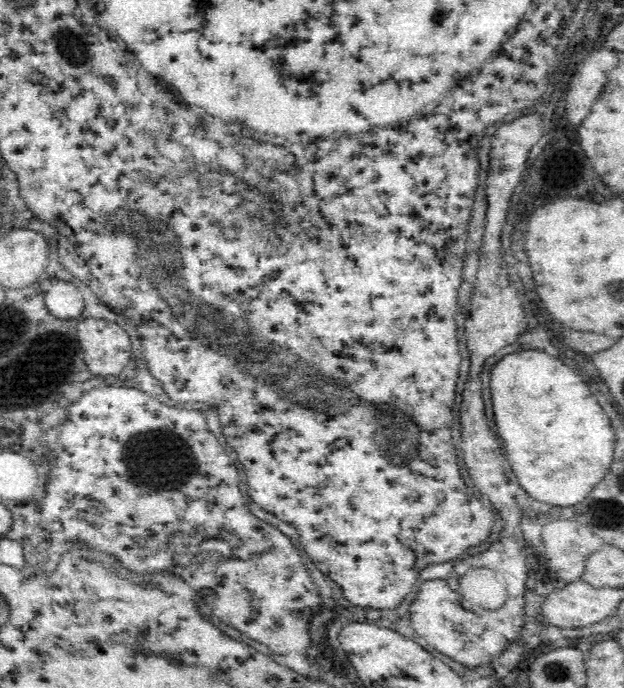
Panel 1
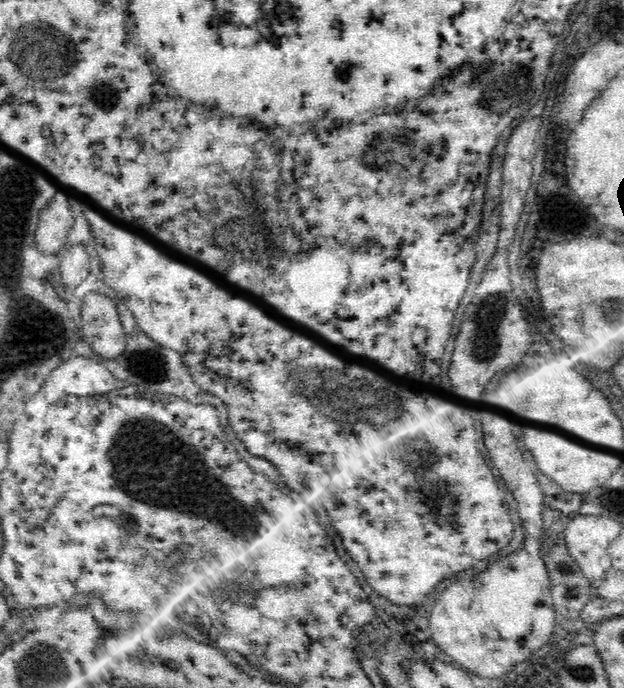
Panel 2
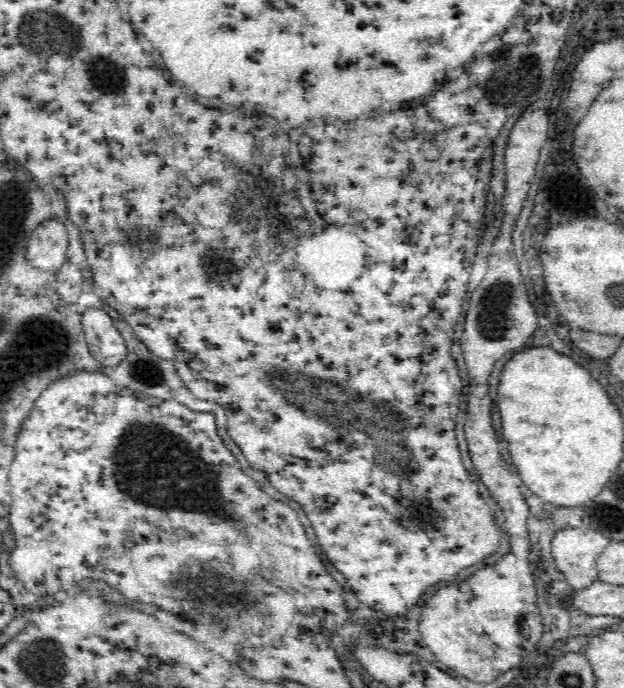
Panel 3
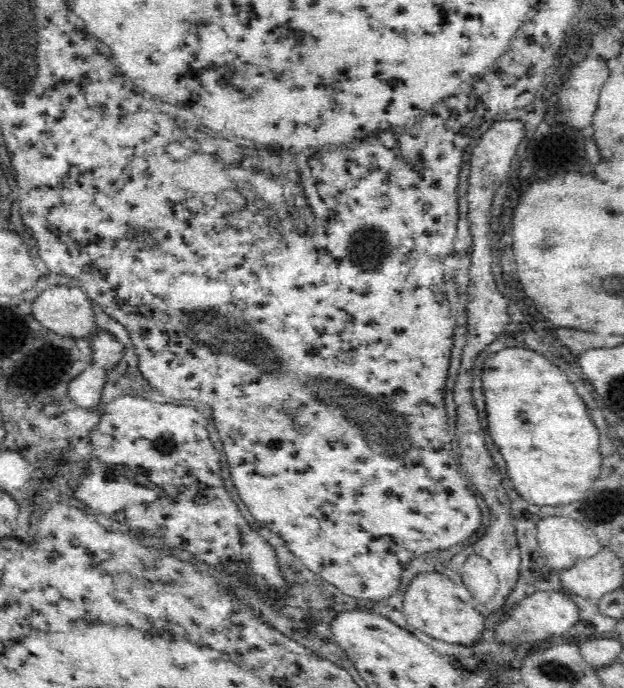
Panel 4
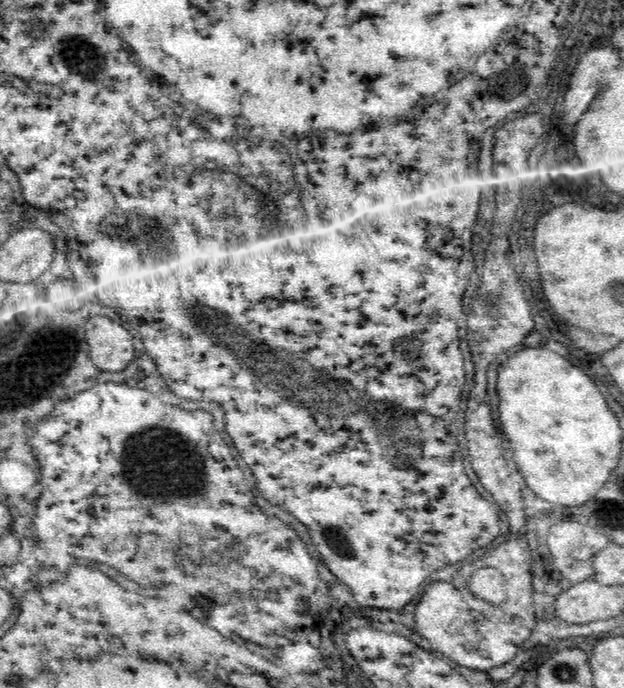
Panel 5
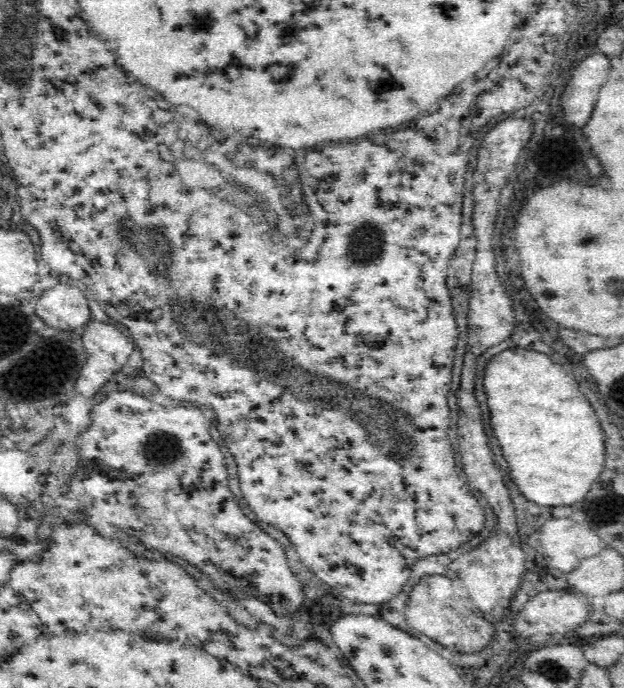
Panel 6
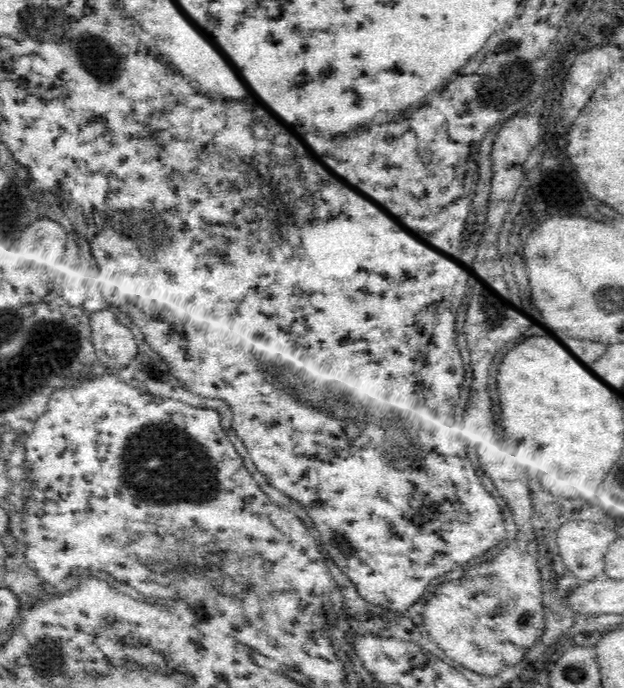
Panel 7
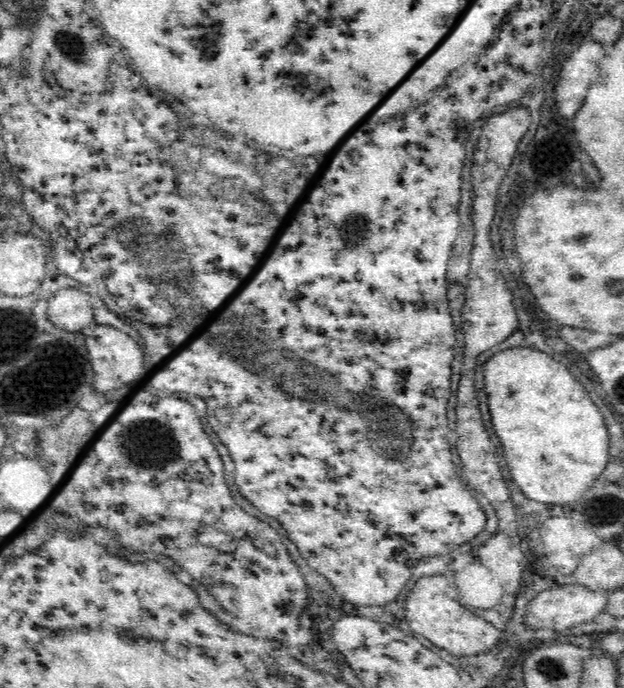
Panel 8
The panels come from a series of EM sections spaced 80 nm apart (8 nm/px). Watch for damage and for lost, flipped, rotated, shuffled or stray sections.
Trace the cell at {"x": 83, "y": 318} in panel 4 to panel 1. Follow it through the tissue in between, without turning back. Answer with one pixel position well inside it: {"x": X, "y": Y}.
{"x": 64, "y": 301}

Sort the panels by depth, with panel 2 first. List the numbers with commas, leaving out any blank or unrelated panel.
2, 3, 7, 5, 1, 8, 6, 4

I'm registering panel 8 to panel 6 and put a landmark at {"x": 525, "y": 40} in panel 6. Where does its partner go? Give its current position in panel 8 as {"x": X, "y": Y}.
{"x": 514, "y": 30}

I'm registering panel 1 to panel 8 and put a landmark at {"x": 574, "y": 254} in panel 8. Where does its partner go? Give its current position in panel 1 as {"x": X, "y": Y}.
{"x": 577, "y": 257}

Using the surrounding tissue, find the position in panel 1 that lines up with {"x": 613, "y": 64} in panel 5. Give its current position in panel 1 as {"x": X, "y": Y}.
{"x": 617, "y": 63}

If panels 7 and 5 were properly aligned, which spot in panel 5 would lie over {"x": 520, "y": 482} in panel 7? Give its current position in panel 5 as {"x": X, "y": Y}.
{"x": 514, "y": 486}

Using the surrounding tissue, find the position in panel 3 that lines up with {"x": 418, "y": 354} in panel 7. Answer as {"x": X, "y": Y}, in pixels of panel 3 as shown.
{"x": 416, "y": 361}

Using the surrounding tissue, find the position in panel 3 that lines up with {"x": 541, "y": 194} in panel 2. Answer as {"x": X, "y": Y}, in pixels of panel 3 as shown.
{"x": 549, "y": 183}

